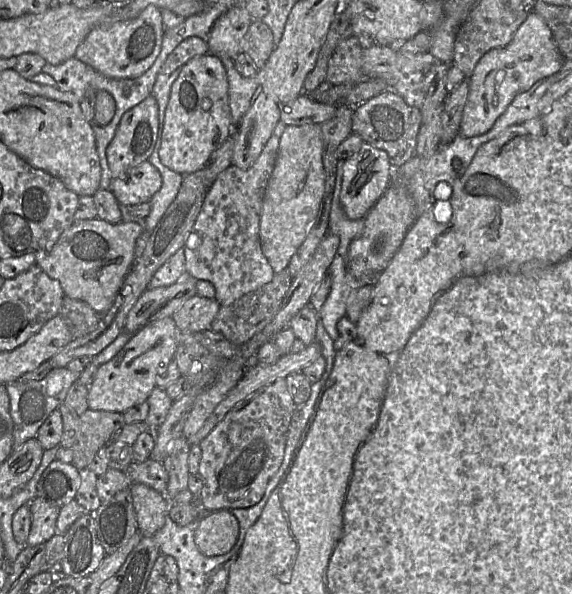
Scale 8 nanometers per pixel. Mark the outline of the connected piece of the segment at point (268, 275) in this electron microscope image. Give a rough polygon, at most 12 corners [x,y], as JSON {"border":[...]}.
{"border":[[281,135],[208,190],[186,273],[227,306],[269,283],[259,222]]}

